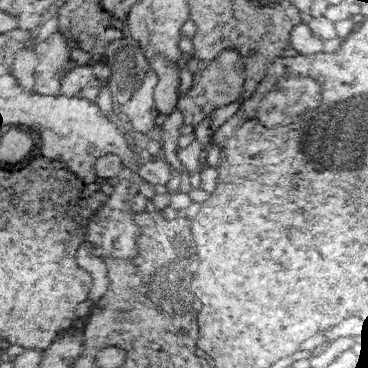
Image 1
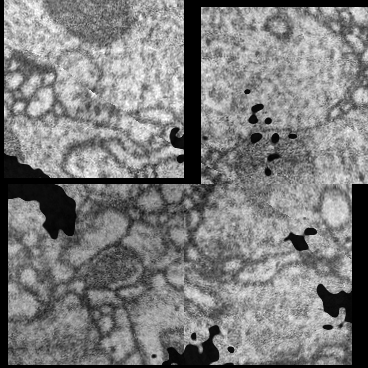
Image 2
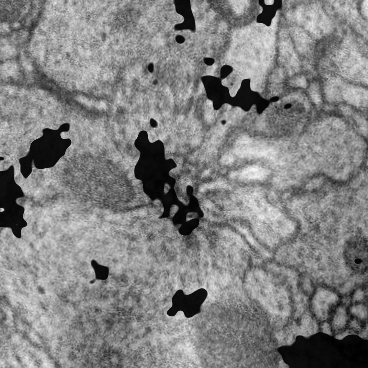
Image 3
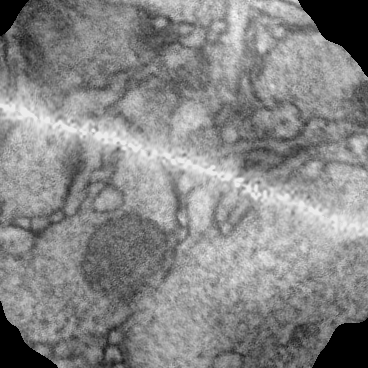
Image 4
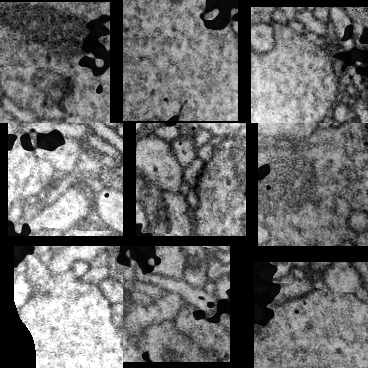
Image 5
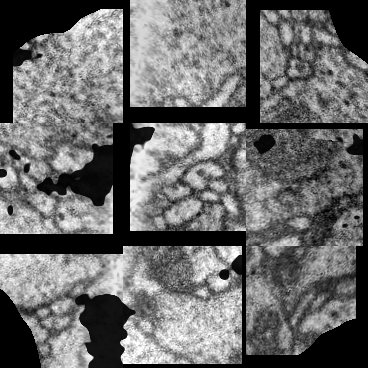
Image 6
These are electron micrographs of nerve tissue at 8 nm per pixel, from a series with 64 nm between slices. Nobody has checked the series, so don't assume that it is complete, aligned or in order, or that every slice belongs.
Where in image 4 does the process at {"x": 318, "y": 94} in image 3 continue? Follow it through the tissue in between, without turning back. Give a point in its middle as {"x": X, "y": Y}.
{"x": 195, "y": 38}

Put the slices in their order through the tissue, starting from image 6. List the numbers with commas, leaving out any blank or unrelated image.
6, 4, 5, 2, 1, 3

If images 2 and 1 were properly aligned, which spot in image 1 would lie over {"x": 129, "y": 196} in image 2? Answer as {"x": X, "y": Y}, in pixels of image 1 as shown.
{"x": 187, "y": 107}

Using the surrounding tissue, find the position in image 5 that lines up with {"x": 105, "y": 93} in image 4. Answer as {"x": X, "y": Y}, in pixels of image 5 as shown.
{"x": 182, "y": 290}

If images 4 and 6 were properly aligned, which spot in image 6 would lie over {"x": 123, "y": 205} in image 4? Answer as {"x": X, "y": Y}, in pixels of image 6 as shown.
{"x": 278, "y": 188}

